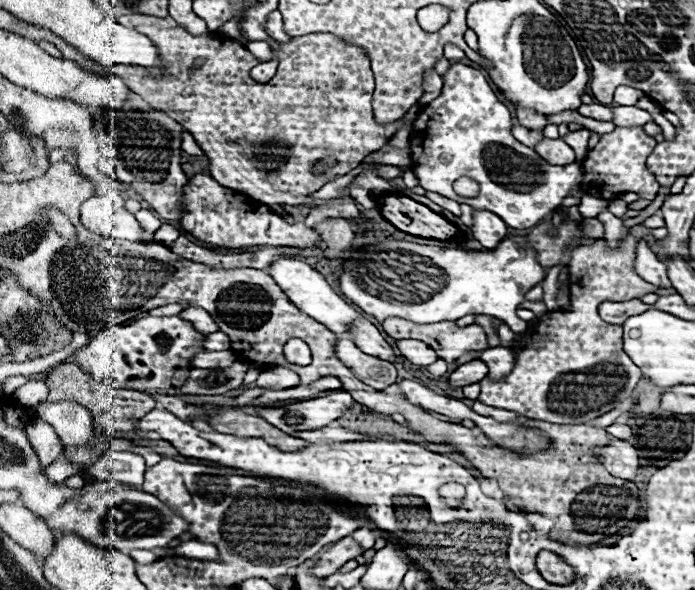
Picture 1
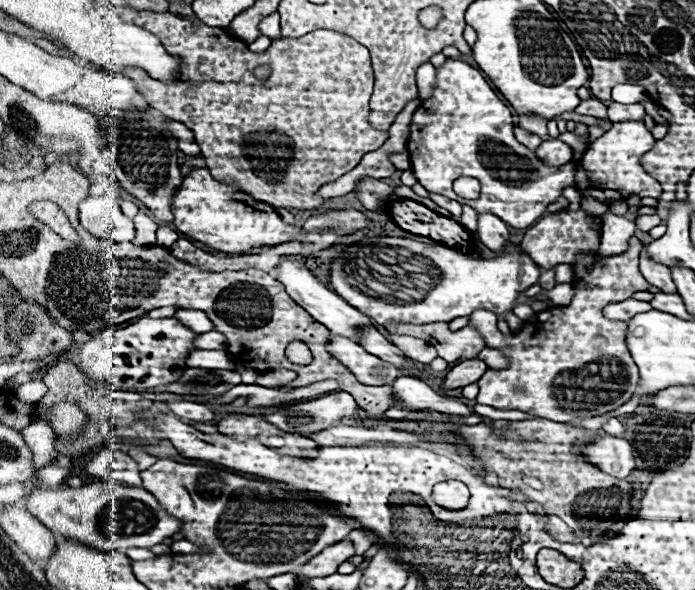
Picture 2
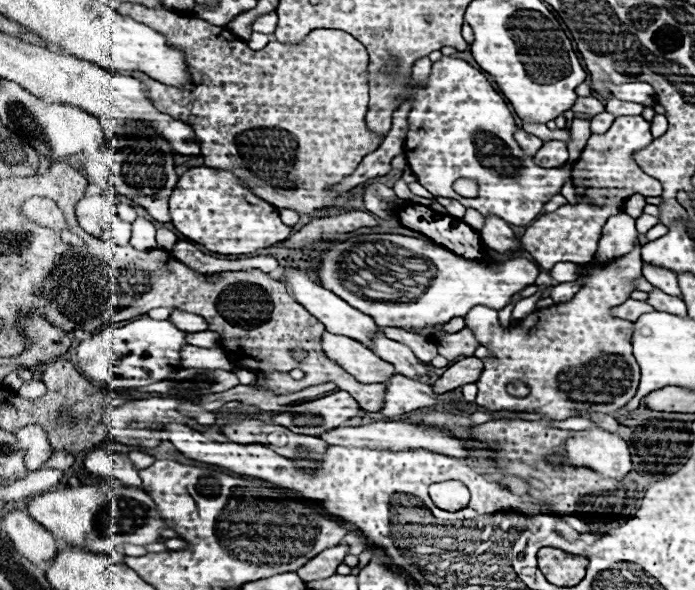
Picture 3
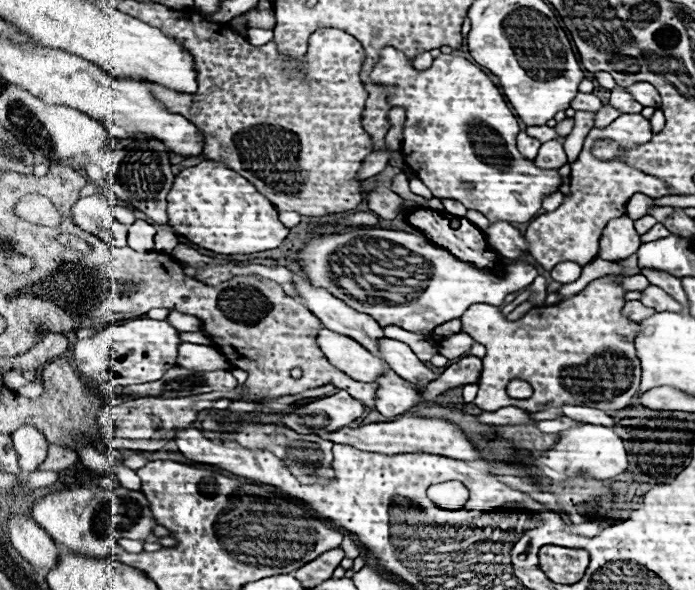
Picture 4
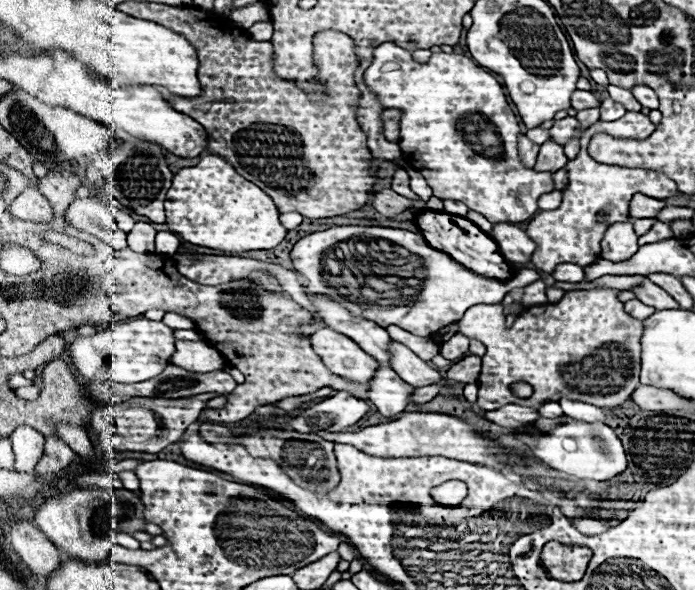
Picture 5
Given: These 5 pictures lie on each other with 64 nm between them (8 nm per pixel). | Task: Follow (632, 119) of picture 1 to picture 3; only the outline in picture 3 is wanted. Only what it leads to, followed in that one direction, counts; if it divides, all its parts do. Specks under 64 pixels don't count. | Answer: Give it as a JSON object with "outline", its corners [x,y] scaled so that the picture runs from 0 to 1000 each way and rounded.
{"outline":[[[878,163],[875,173],[872,173],[872,190],[883,193],[886,200],[889,197],[918,197],[918,193],[924,193],[924,186],[927,186],[924,176],[901,173],[901,169],[892,169],[886,163]]]}

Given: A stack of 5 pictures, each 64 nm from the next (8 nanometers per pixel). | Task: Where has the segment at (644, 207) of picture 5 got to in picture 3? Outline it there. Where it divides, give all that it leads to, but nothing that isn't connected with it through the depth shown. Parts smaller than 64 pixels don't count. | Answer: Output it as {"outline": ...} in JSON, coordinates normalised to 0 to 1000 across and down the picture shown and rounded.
{"outline":[[[912,329],[912,332],[906,332],[906,336],[901,339],[898,359],[901,359],[904,366],[909,366],[909,369],[921,369],[924,359],[927,359],[927,349],[929,349],[929,336]]]}

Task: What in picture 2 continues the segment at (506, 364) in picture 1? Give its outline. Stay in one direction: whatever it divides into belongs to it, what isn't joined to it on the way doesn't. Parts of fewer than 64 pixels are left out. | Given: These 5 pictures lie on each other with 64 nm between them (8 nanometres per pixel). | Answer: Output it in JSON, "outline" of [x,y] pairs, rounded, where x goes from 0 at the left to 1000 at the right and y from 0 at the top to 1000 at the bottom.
{"outline":[[[696,590],[696,593],[688,600],[688,607],[696,610],[705,624],[722,624],[722,620],[725,620],[725,603],[722,603],[717,593],[711,593],[711,590]]]}

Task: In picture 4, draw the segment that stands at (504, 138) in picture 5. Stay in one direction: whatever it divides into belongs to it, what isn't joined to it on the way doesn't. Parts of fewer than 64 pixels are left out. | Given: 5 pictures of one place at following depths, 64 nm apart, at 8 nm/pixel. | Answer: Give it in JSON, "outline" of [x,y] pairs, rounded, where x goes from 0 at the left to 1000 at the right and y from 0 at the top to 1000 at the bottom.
{"outline":[[[555,78],[547,85],[547,102],[532,122],[538,142],[555,149],[558,176],[584,186],[578,264],[584,278],[604,298],[604,305],[622,322],[627,336],[650,336],[665,342],[673,356],[694,359],[705,376],[763,376],[780,353],[780,336],[800,325],[806,298],[800,288],[777,288],[742,251],[742,231],[748,224],[742,197],[734,190],[717,146],[685,108],[665,95],[633,92],[613,119],[599,119],[581,88]]]}

